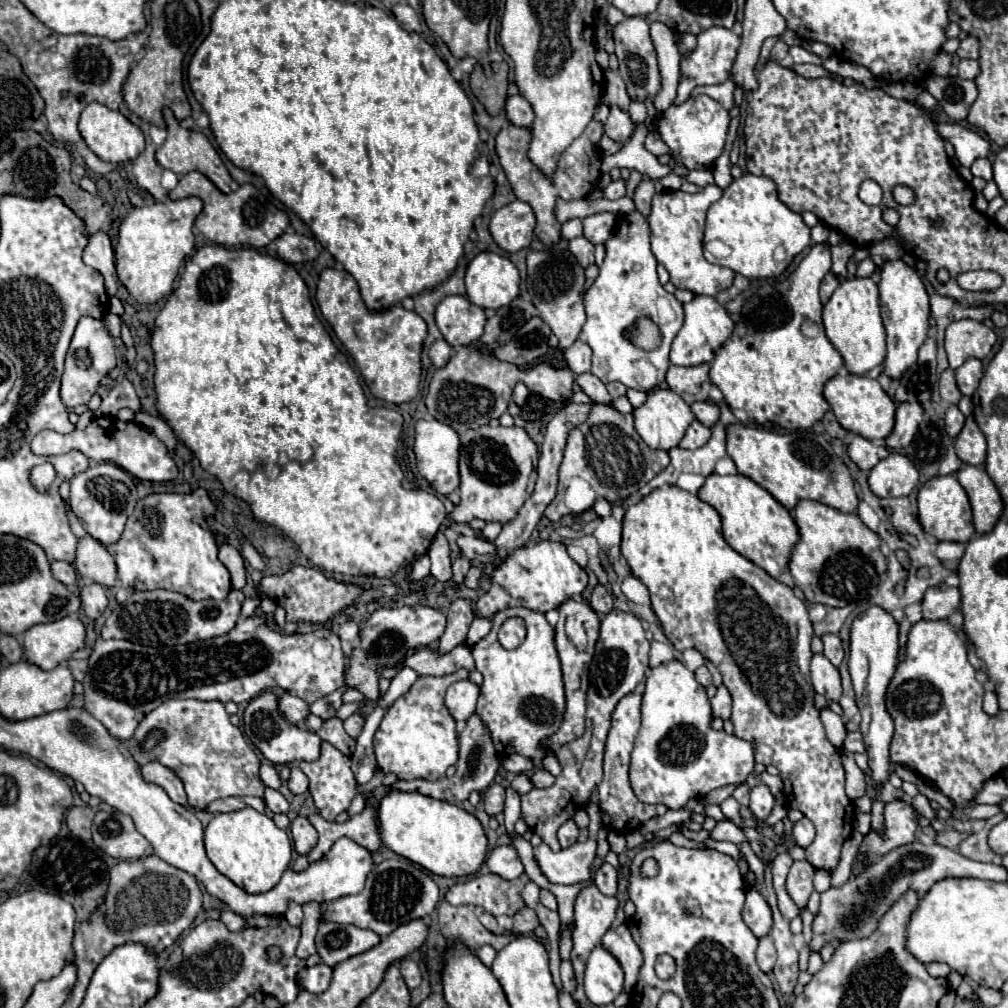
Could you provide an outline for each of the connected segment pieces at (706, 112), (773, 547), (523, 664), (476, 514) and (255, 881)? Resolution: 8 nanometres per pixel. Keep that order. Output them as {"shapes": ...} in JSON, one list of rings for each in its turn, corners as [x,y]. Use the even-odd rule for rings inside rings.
{"shapes":[[[[699,94],[697,98],[689,98],[681,106],[669,106],[661,118],[659,118],[659,134],[665,140],[665,144],[673,150],[673,154],[689,168],[709,168],[723,152],[725,140],[727,140],[727,128],[729,128],[731,116],[729,112],[715,100],[711,100],[707,94]]],[[[711,474],[697,496],[719,512],[723,520],[723,538],[735,552],[763,568],[773,578],[779,578],[789,568],[791,550],[801,538],[799,528],[791,512],[783,508],[767,490],[741,474]]],[[[509,608],[495,614],[491,632],[471,648],[475,668],[483,674],[477,714],[493,732],[493,742],[499,756],[517,752],[533,762],[541,762],[543,756],[551,752],[551,748],[545,746],[543,740],[553,736],[565,718],[563,678],[553,636],[555,630],[545,620],[545,614],[527,608]],[[513,616],[525,620],[527,638],[519,648],[505,650],[497,642],[497,632],[501,624]]],[[[481,426],[477,430],[465,432],[461,436],[459,458],[461,502],[441,528],[447,528],[449,522],[469,522],[473,518],[481,518],[485,522],[509,522],[533,492],[537,480],[537,460],[537,446],[523,428]]],[[[253,808],[215,814],[205,828],[205,850],[213,866],[249,894],[269,892],[277,886],[291,864],[293,852],[287,832],[277,828],[271,818]]]]}

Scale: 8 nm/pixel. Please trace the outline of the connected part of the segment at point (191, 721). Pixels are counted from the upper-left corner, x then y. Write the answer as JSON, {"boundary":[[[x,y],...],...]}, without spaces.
{"boundary":[[[167,700],[143,718],[133,738],[125,744],[139,764],[159,760],[161,764],[171,768],[183,780],[189,806],[193,806],[195,810],[205,810],[213,800],[223,796],[263,796],[265,786],[259,778],[259,758],[245,742],[241,730],[229,722],[229,714],[221,702]]]}

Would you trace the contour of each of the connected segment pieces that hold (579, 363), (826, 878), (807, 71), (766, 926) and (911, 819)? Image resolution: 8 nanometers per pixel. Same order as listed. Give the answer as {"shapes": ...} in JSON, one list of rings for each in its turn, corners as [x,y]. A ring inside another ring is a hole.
{"shapes":[[[[575,340],[569,348],[565,348],[565,362],[575,374],[589,372],[591,370],[591,348],[585,342]]],[[[817,870],[815,872],[815,890],[823,892],[831,886],[831,874],[827,870]]],[[[793,64],[791,68],[797,74],[807,76],[807,78],[827,78],[827,76],[831,76],[829,70],[825,70],[823,66],[817,66],[817,64]]],[[[757,890],[747,892],[747,902],[745,902],[745,908],[743,908],[743,920],[757,938],[767,936],[771,926],[773,926],[771,908]]],[[[891,800],[883,810],[883,828],[869,830],[859,846],[859,858],[877,860],[889,850],[909,844],[917,838],[917,812],[905,800]]]]}

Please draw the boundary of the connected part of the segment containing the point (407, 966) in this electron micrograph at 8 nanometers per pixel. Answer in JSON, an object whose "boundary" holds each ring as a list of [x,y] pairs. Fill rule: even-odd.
{"boundary":[[[403,958],[399,962],[399,970],[401,970],[401,976],[403,976],[409,990],[413,990],[413,988],[417,988],[421,984],[421,972],[419,972],[419,966],[417,966],[415,960]]]}

